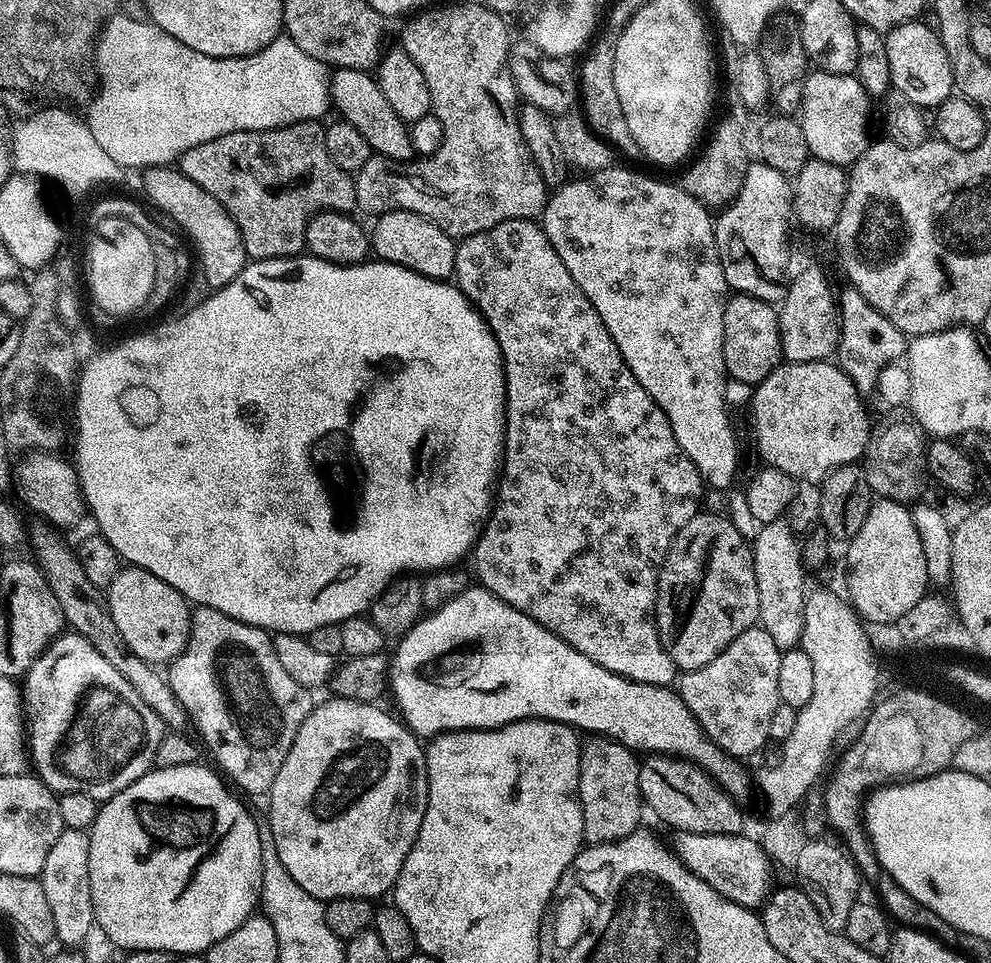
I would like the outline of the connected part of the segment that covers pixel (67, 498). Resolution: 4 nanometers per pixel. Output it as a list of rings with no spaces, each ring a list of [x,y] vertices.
[[[45,452],[29,453],[14,468],[14,492],[34,512],[57,530],[72,528],[86,516],[84,495],[75,467],[63,460],[63,455]]]

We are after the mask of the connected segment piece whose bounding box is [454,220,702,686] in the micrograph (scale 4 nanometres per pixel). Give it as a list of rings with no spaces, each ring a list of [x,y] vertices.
[[[507,220],[485,232],[463,237],[456,245],[454,283],[484,317],[488,329],[494,334],[504,359],[506,381],[504,455],[494,489],[494,507],[470,553],[470,560],[476,563],[479,587],[514,606],[514,610],[534,618],[534,622],[562,638],[562,642],[574,646],[578,654],[586,654],[586,658],[598,662],[598,666],[640,684],[671,685],[677,679],[678,669],[670,654],[666,654],[656,629],[656,578],[658,566],[663,564],[672,539],[698,511],[696,499],[700,496],[702,481],[694,462],[690,462],[682,446],[678,446],[666,414],[662,414],[654,398],[642,390],[638,378],[634,378],[630,366],[626,366],[618,346],[614,346],[610,330],[602,326],[598,310],[594,310],[590,298],[578,290],[578,282],[570,278],[570,270],[566,270],[562,258],[558,258],[554,246],[550,246],[543,227],[536,220]]]

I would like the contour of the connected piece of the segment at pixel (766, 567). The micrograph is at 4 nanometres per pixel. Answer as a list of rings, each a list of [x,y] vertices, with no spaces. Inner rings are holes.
[[[777,522],[765,524],[763,527],[764,536],[754,536],[752,544],[754,574],[758,582],[758,610],[760,611],[758,624],[766,630],[766,634],[770,634],[770,638],[774,638],[774,646],[778,646],[781,650],[795,648],[800,644],[804,629],[806,571],[796,554],[796,545],[788,535],[787,528],[783,528],[783,525]]]

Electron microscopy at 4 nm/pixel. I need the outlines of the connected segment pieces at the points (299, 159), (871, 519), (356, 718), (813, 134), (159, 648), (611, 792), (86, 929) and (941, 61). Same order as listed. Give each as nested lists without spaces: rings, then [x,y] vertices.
[[[300,120],[281,128],[222,134],[222,138],[202,142],[202,146],[186,150],[186,154],[179,158],[178,167],[182,174],[186,174],[186,178],[190,178],[190,182],[198,182],[206,194],[214,194],[214,198],[222,202],[242,234],[242,246],[249,261],[298,256],[305,251],[304,230],[310,217],[317,212],[348,214],[356,208],[356,181],[331,158],[324,141],[324,132],[323,123]]]
[[[877,499],[870,506],[870,510],[866,514],[866,522],[862,522],[862,530],[858,530],[858,534],[854,534],[852,540],[847,541],[847,557],[848,564],[848,592],[847,599],[856,610],[856,615],[863,618],[869,625],[872,624],[888,624],[895,625],[898,618],[902,618],[902,614],[906,614],[906,610],[910,610],[910,606],[914,606],[929,591],[930,581],[926,574],[926,554],[922,550],[922,542],[918,539],[918,530],[914,530],[914,518],[912,517],[912,508],[906,504],[899,504],[893,500]]]
[[[331,699],[325,704],[317,703],[312,713],[306,718],[306,722],[302,722],[290,746],[290,754],[286,754],[286,762],[282,762],[282,770],[278,770],[274,778],[274,786],[266,796],[268,825],[272,831],[272,841],[278,850],[278,858],[282,858],[282,866],[286,866],[290,878],[294,878],[294,882],[298,882],[298,886],[302,886],[306,894],[314,894],[314,898],[325,902],[334,898],[372,900],[382,895],[383,892],[384,895],[391,893],[393,886],[396,885],[398,874],[402,870],[402,862],[406,862],[406,854],[410,854],[418,830],[422,826],[424,807],[428,801],[428,771],[424,757],[426,748],[411,728],[401,723],[395,715],[392,717],[390,713],[383,712],[379,703]]]
[[[812,70],[805,75],[802,90],[802,106],[798,119],[802,134],[806,134],[806,146],[815,159],[841,166],[851,166],[867,150],[868,103],[870,97],[855,75],[843,76]]]
[[[124,566],[108,583],[106,595],[110,618],[114,618],[118,634],[122,634],[126,646],[134,655],[153,666],[164,666],[176,659],[192,629],[192,608],[189,600],[178,594],[174,586],[162,582],[162,578],[154,578],[154,574],[146,570]]]
[[[593,735],[583,741],[580,749],[580,809],[582,810],[582,826],[584,838],[589,845],[609,844],[615,840],[626,838],[631,832],[641,827],[640,815],[645,815],[646,805],[640,794],[641,761],[637,753],[625,744],[620,744],[607,736]]]
[[[65,828],[58,834],[58,842],[50,846],[50,854],[46,854],[46,866],[42,866],[39,874],[42,890],[46,890],[46,902],[50,906],[50,914],[54,914],[54,930],[56,940],[64,946],[80,946],[80,943],[94,932],[96,915],[90,898],[90,842],[88,832],[82,828]]]
[[[921,22],[911,24],[899,24],[891,32],[885,35],[886,55],[890,58],[890,74],[892,75],[892,88],[895,91],[906,94],[910,102],[914,102],[921,110],[934,110],[947,96],[953,95],[952,71],[950,70],[950,58],[946,58],[946,50],[940,41],[935,27],[928,28]]]

